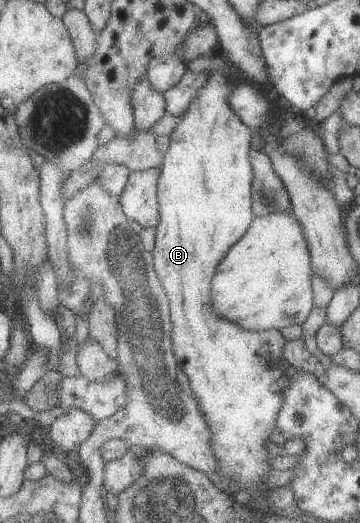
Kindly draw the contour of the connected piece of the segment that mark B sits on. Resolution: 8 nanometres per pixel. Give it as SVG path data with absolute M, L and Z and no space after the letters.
M220 70L206 71L204 84L198 89L198 92L192 97L192 100L188 103L188 108L185 113L180 116L180 121L172 129L169 134L169 145L167 146L163 155L163 161L159 167L159 177L157 180L157 203L159 212L159 221L155 227L155 239L154 250L151 252L153 256L153 272L156 273L161 287L164 289L167 296L169 306L169 319L171 320L171 349L173 350L173 357L178 368L182 369L182 372L186 374L189 380L188 391L196 400L198 400L198 406L201 413L204 415L205 421L211 430L211 445L213 448L214 456L217 458L219 464L219 470L216 473L222 476L227 476L232 480L229 486L234 488L242 487L243 492L239 493L239 497L233 497L233 492L230 490L230 496L232 498L238 498L247 506L247 500L250 497L261 497L262 493L265 493L268 489L265 487L264 478L262 476L269 471L270 465L268 465L268 455L266 450L262 448L262 443L268 440L270 432L275 425L278 409L283 401L284 391L288 384L288 377L285 373L285 369L282 369L277 362L283 358L282 347L285 339L280 335L278 329L268 329L265 331L245 331L243 328L236 326L234 323L228 322L223 318L217 317L213 312L209 303L209 286L211 278L213 277L217 262L228 252L228 249L237 241L242 238L242 235L248 230L252 219L255 214L252 212L251 204L251 182L253 179L253 172L250 164L249 152L252 150L250 145L250 131L238 117L234 114L232 108L228 104L228 97L236 86L236 82L225 75Z

